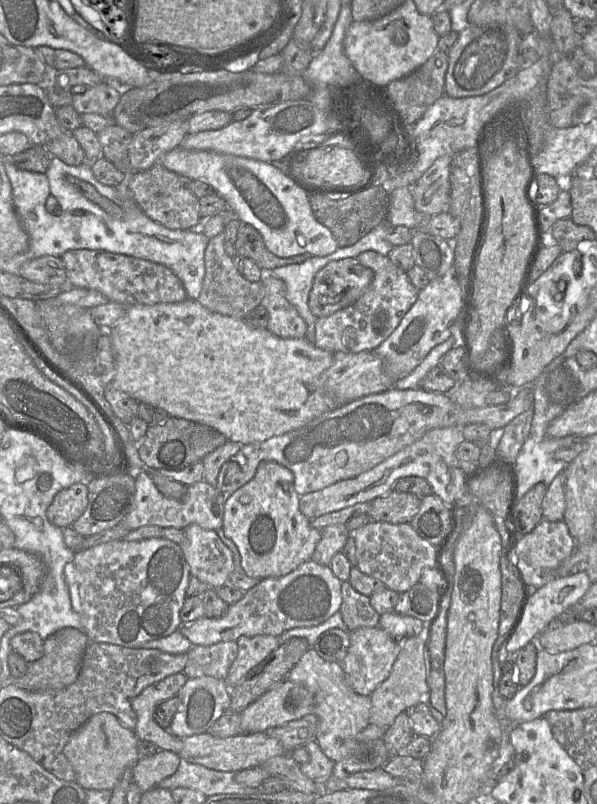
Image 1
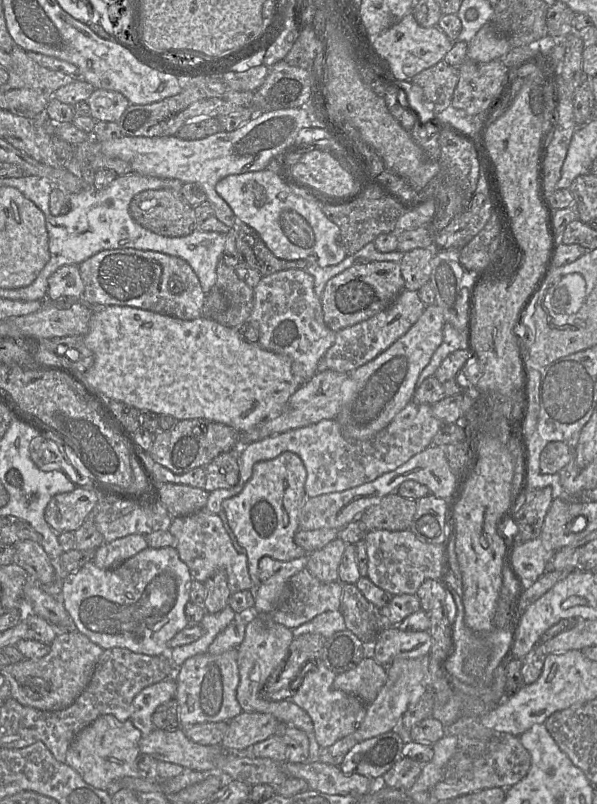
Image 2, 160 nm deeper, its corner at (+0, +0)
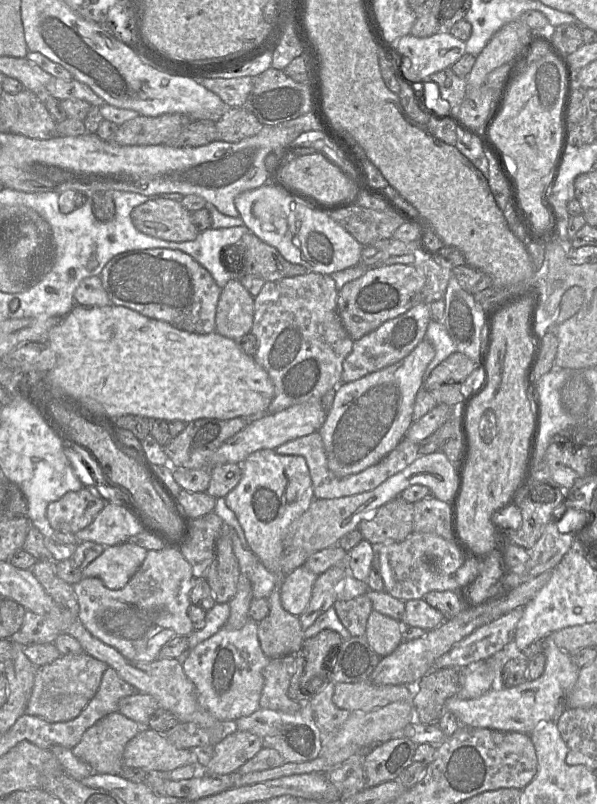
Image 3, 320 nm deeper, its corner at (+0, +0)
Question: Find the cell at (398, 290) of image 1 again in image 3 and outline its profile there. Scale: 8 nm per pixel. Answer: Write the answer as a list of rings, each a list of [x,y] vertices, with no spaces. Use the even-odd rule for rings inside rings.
[[[420,302],[405,313],[387,320],[377,329],[364,335],[353,343],[350,354],[343,361],[341,381],[352,382],[367,374],[381,370],[406,357],[423,339],[431,320],[429,305]]]

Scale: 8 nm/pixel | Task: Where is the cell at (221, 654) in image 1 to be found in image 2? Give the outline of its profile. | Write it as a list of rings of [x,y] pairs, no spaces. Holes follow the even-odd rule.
[[[254,607],[235,614],[235,618],[222,630],[210,644],[207,653],[219,655],[230,649],[237,648],[243,641],[248,622],[258,616]]]

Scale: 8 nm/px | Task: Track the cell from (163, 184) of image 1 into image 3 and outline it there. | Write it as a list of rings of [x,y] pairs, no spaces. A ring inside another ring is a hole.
[[[157,198],[148,200],[132,210],[131,219],[140,232],[167,241],[193,241],[200,233],[192,221],[191,212],[181,202],[173,199]]]

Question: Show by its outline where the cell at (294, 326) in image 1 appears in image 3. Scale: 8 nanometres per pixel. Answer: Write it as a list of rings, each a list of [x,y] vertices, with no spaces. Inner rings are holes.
[[[316,272],[266,281],[254,297],[251,332],[258,339],[254,358],[266,370],[274,385],[268,414],[309,400],[321,400],[329,390],[343,383],[342,364],[352,351],[354,340],[339,317],[337,298],[334,279]]]

